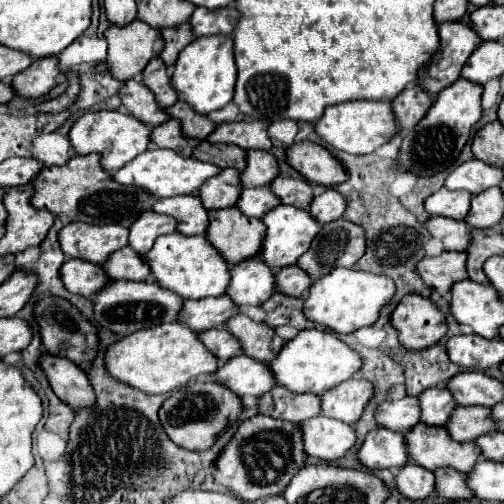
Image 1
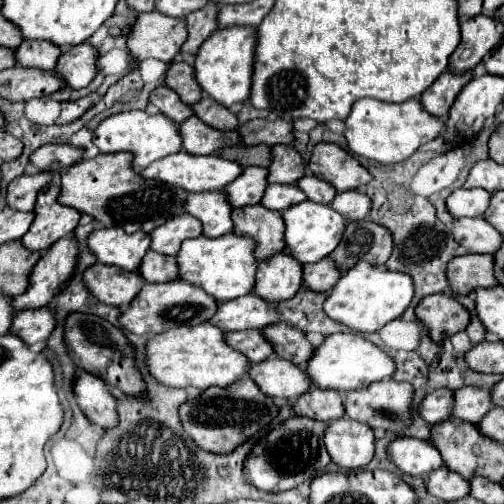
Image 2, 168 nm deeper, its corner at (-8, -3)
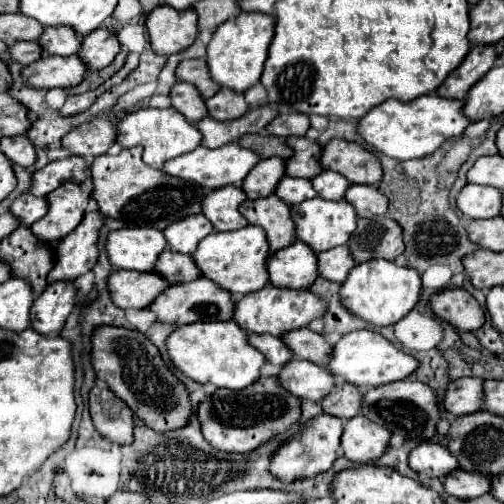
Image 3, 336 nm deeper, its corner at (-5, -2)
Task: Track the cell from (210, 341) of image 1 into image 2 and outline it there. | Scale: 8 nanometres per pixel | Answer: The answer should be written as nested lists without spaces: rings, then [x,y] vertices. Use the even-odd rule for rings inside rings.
[[[260,330],[226,332],[224,340],[228,340],[228,344],[232,344],[232,348],[236,348],[238,352],[244,352],[244,356],[248,356],[248,360],[252,364],[262,362],[274,354],[272,346],[268,344],[268,340],[262,336]]]

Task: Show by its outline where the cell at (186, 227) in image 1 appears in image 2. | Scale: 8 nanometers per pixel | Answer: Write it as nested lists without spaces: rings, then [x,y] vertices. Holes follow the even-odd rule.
[[[224,192],[190,194],[184,208],[190,216],[202,222],[204,236],[218,238],[222,234],[232,232],[232,220],[230,220],[232,206],[228,204]]]

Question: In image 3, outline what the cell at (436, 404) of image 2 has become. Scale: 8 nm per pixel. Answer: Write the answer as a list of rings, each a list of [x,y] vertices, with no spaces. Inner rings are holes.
[[[465,377],[455,379],[445,395],[443,407],[453,415],[465,415],[481,411],[483,405],[483,379]]]

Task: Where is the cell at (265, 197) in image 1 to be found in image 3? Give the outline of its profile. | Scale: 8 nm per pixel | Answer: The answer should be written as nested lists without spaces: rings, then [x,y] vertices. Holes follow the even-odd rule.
[[[283,177],[277,185],[275,195],[283,199],[287,205],[297,205],[305,199],[311,199],[317,195],[309,179],[297,179],[297,177]]]

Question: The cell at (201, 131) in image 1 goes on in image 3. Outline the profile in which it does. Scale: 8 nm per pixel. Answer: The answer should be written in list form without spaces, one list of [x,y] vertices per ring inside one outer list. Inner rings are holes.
[[[221,89],[217,95],[213,95],[211,99],[205,101],[209,115],[217,121],[231,121],[237,119],[241,115],[247,113],[249,105],[243,99],[243,93],[237,91],[229,91],[229,89]]]

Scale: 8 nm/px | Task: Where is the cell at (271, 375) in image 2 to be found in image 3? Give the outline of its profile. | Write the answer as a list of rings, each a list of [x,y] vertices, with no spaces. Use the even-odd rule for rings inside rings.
[[[293,359],[293,363],[289,361],[279,371],[279,379],[281,385],[289,393],[297,395],[301,402],[307,399],[321,404],[335,387],[335,375],[331,375],[331,371],[303,359]]]

